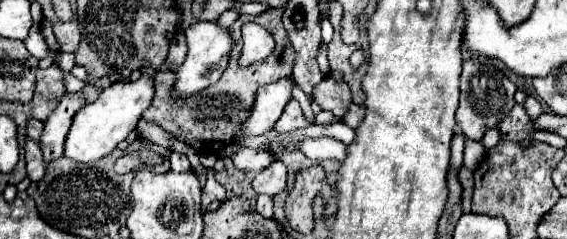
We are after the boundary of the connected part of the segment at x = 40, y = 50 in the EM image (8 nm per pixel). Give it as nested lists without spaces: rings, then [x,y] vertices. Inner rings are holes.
[[[34,23],[34,25],[30,27],[30,35],[26,37],[24,43],[26,43],[28,51],[30,51],[36,59],[44,59],[44,57],[52,57],[52,59],[56,59],[56,55],[58,55],[56,51],[48,49],[48,45],[46,45],[42,33],[40,33],[40,23]]]

